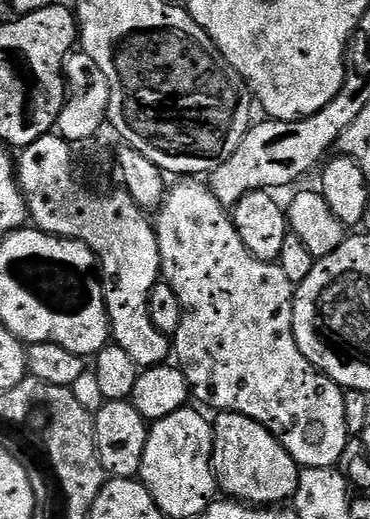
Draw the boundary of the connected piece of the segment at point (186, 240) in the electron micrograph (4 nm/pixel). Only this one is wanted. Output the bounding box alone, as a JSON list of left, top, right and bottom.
[156,178,352,468]

